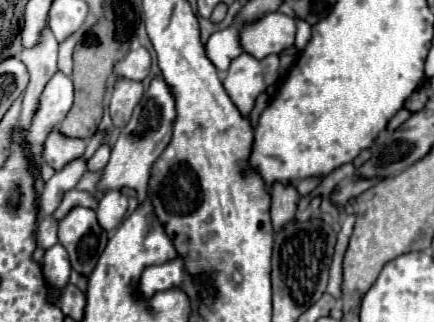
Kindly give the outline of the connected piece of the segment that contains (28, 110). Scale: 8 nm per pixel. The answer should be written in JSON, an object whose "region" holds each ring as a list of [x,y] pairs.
{"region":[[[45,24],[45,32],[41,32],[41,44],[37,44],[37,48],[25,48],[19,56],[31,74],[31,82],[25,90],[23,110],[21,110],[21,118],[19,118],[19,128],[23,128],[23,130],[27,130],[27,126],[31,124],[31,118],[37,110],[37,102],[39,102],[39,96],[41,96],[45,84],[57,72],[57,46],[59,44],[57,44],[49,24]]]}

